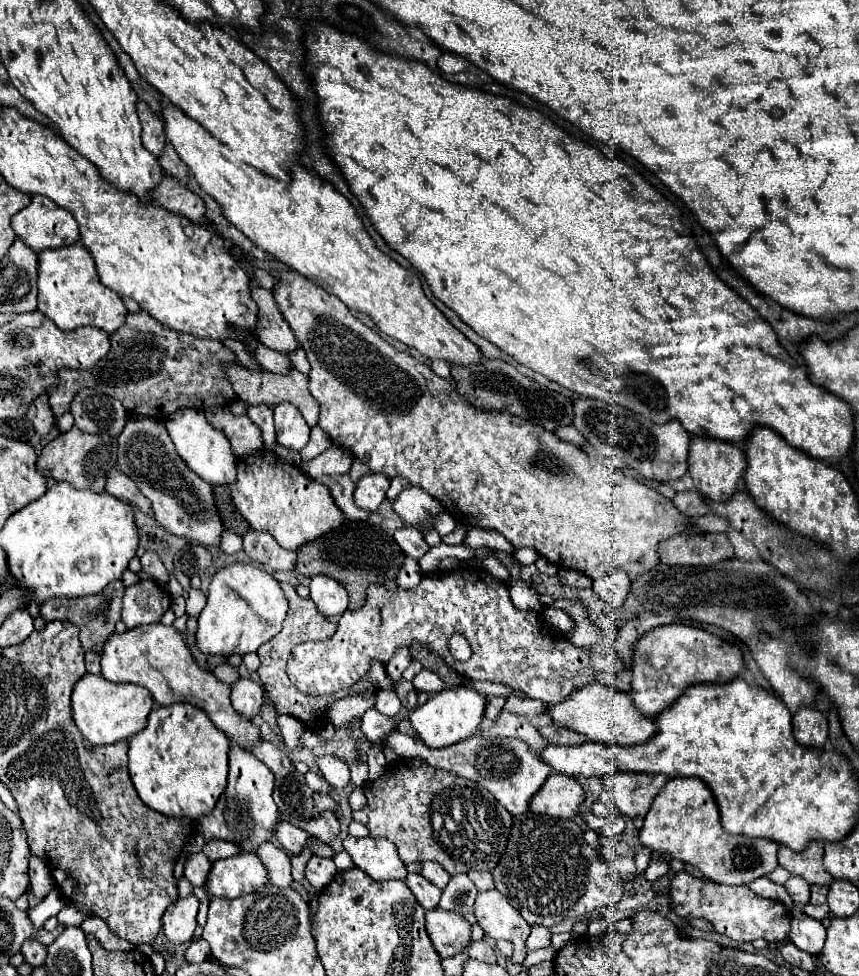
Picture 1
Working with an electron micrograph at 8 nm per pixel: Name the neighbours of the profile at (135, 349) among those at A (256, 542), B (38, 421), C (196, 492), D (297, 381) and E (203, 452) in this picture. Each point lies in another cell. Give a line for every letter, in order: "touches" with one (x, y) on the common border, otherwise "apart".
A: apart
B: touches (49, 405)
C: touches (148, 415)
D: touches (229, 379)
E: touches (184, 408)

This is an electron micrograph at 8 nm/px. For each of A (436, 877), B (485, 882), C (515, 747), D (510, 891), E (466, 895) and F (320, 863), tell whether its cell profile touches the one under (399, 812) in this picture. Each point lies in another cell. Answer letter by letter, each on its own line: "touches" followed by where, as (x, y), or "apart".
A: touches (439, 864)
B: touches (479, 869)
C: touches (464, 777)
D: touches (505, 845)
E: touches (459, 874)
F: apart

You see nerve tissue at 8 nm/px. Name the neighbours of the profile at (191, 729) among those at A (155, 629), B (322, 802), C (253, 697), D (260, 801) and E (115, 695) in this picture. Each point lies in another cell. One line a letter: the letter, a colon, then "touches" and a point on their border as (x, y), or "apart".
A: touches (201, 710)
B: apart
C: apart
D: touches (225, 785)
E: touches (146, 723)

